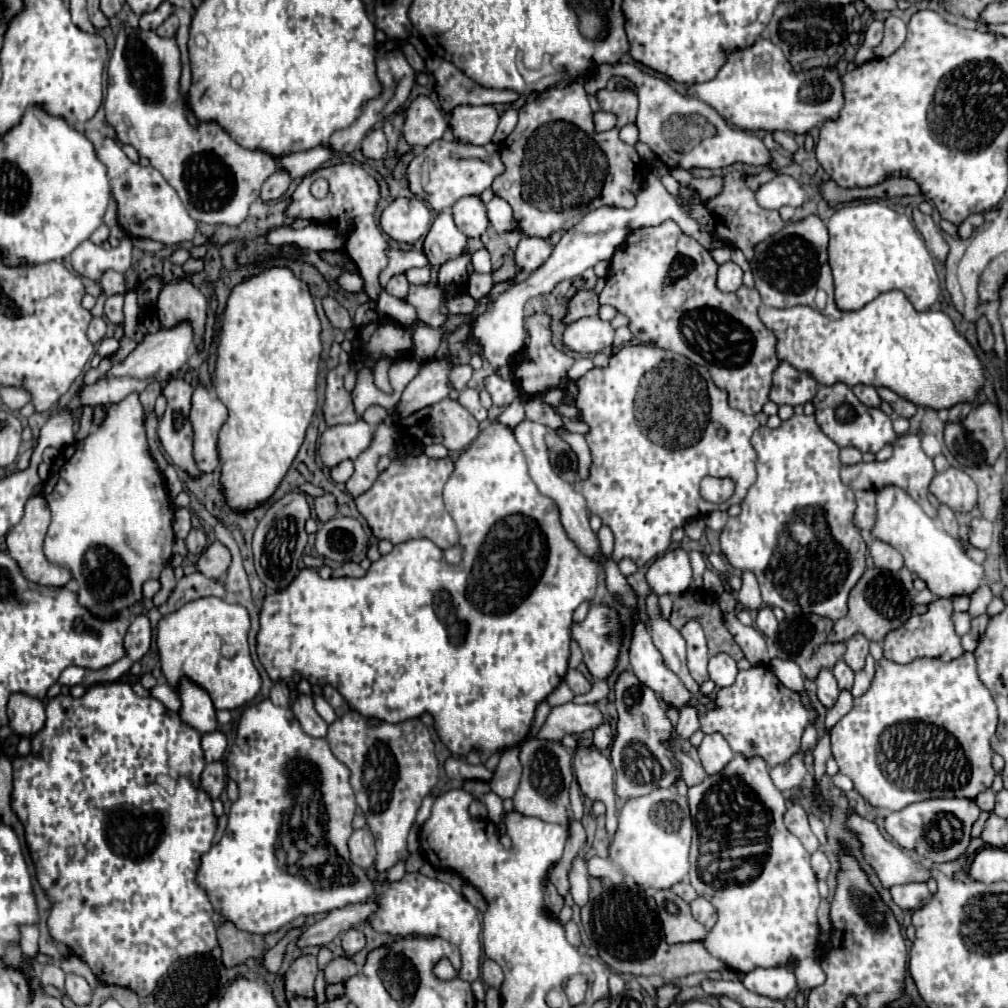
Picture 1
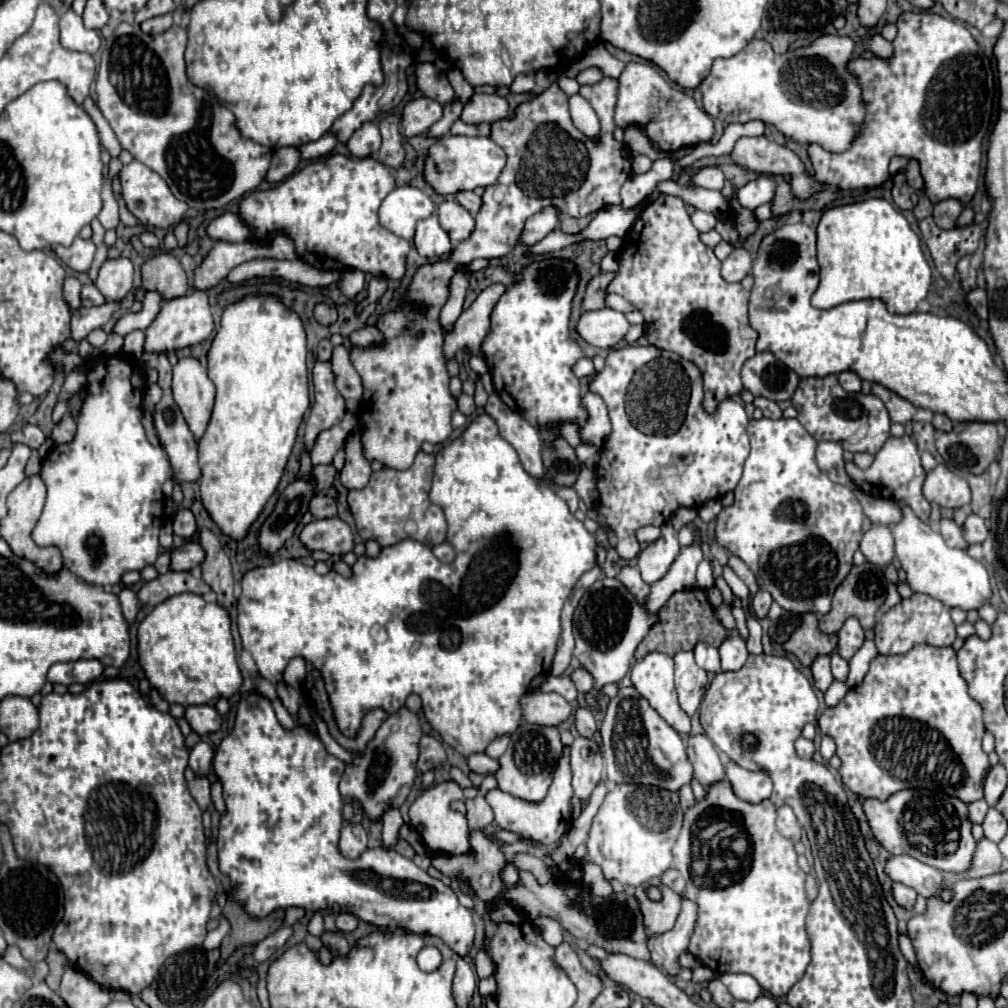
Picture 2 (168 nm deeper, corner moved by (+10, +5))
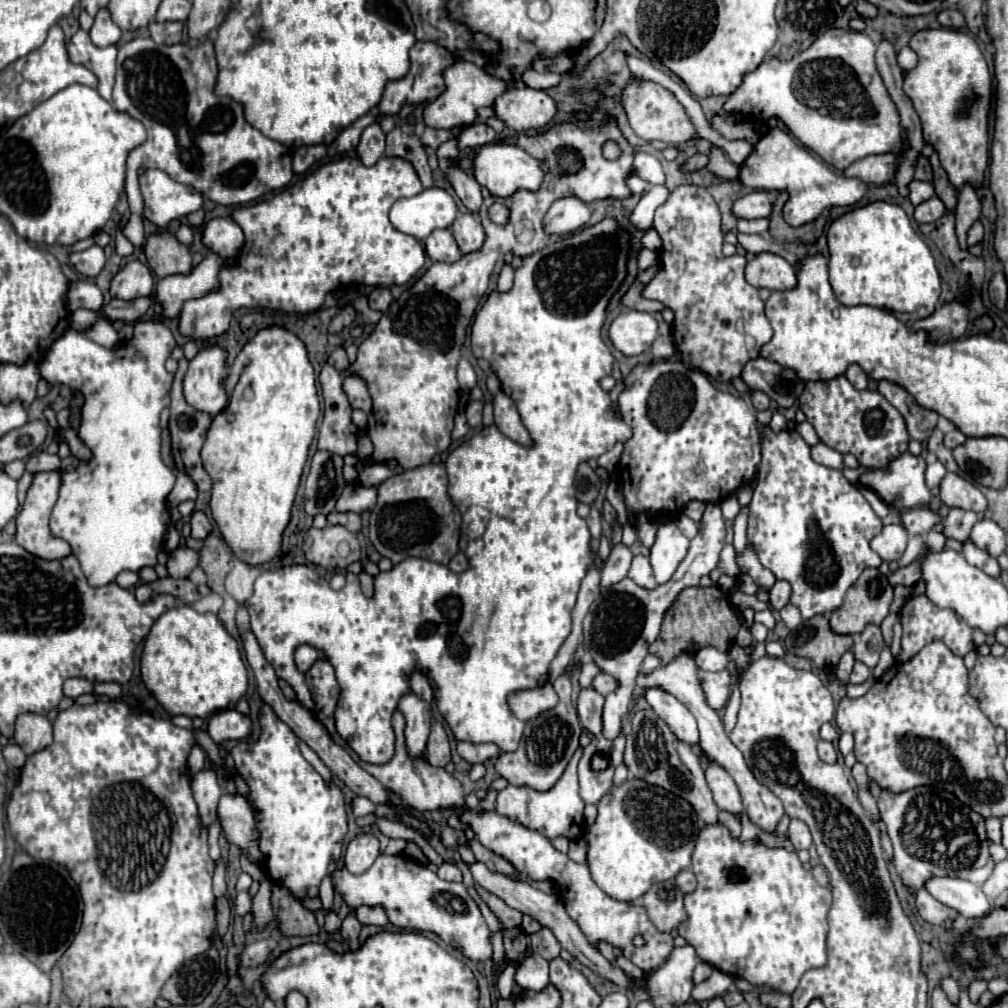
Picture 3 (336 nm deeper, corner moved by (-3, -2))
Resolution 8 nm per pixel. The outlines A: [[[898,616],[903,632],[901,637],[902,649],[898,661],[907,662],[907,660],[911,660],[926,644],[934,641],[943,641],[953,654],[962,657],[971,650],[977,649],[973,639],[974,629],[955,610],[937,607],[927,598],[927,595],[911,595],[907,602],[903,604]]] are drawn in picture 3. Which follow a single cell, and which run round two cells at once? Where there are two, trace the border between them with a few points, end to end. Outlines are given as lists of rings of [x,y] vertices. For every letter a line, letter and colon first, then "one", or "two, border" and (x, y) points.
A: one

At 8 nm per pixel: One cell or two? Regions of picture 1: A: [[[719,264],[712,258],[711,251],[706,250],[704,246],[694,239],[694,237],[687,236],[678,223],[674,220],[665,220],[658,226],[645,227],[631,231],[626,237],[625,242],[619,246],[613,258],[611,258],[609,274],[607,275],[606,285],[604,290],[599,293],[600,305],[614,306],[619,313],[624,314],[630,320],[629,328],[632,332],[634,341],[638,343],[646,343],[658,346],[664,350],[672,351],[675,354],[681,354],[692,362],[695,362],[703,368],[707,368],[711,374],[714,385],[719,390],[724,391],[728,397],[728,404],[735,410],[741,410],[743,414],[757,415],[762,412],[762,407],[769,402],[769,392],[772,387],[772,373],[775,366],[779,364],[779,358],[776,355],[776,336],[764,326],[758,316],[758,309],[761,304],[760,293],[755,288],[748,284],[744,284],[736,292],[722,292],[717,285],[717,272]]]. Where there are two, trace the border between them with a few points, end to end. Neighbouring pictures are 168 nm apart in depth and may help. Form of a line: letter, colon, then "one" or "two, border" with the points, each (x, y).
A: one

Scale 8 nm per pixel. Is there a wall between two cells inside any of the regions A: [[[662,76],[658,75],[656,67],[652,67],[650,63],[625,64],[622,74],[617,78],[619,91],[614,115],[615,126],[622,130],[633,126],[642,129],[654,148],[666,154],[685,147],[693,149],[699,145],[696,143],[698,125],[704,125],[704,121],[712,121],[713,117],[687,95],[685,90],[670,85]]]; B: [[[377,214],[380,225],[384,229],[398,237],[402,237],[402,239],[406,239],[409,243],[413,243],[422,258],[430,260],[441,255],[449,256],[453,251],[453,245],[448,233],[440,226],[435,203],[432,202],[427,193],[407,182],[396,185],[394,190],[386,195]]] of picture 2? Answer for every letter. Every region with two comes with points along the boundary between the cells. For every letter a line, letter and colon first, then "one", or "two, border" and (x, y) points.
A: one
B: two, border (435, 211), (423, 218), (415, 226), (412, 242)

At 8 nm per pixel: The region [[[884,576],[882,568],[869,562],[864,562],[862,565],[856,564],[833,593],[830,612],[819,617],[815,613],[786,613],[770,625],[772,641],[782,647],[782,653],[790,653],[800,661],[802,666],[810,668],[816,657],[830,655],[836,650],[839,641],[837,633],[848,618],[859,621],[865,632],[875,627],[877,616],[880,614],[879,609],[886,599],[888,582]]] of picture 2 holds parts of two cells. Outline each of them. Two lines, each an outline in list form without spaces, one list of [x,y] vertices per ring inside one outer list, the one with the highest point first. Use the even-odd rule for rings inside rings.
[[[869,562],[855,565],[844,578],[844,581],[838,585],[836,592],[833,593],[830,612],[819,616],[819,628],[825,634],[837,634],[848,618],[855,618],[860,622],[862,630],[869,631],[876,624],[879,609],[886,599],[887,580],[884,577],[883,569]]]
[[[786,613],[770,627],[772,641],[782,647],[782,653],[795,656],[804,667],[810,668],[816,657],[832,654],[839,641],[837,634],[820,631],[815,613]]]

